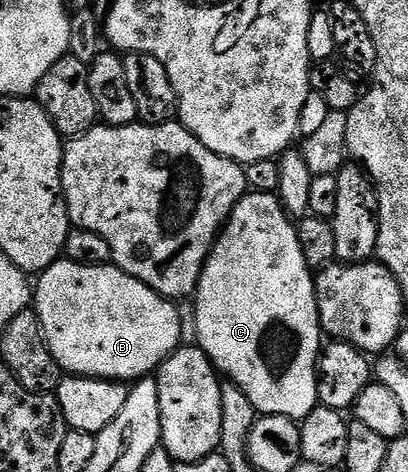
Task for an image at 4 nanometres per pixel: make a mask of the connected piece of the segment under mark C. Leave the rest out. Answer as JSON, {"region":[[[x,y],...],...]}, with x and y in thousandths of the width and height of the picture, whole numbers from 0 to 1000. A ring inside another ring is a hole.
{"region":[[[603,405],[600,417],[571,441],[569,453],[551,468],[522,525],[512,532],[510,547],[493,574],[483,600],[478,638],[483,636],[483,720],[480,727],[512,754],[525,780],[544,799],[559,801],[581,814],[605,843],[630,862],[632,875],[654,881],[701,881],[730,894],[760,881],[782,860],[777,845],[777,767],[787,761],[792,744],[792,706],[782,648],[777,646],[777,606],[772,600],[770,570],[757,566],[752,547],[743,547],[743,521],[730,477],[721,472],[699,439],[689,432],[689,417],[667,407]]]}

